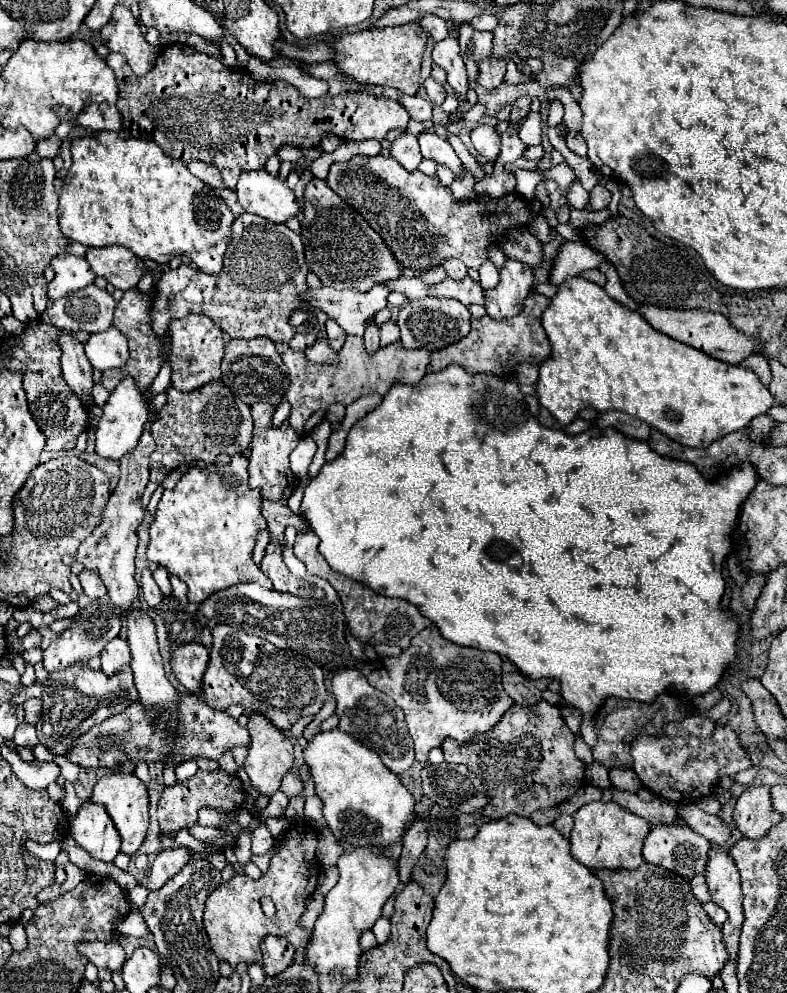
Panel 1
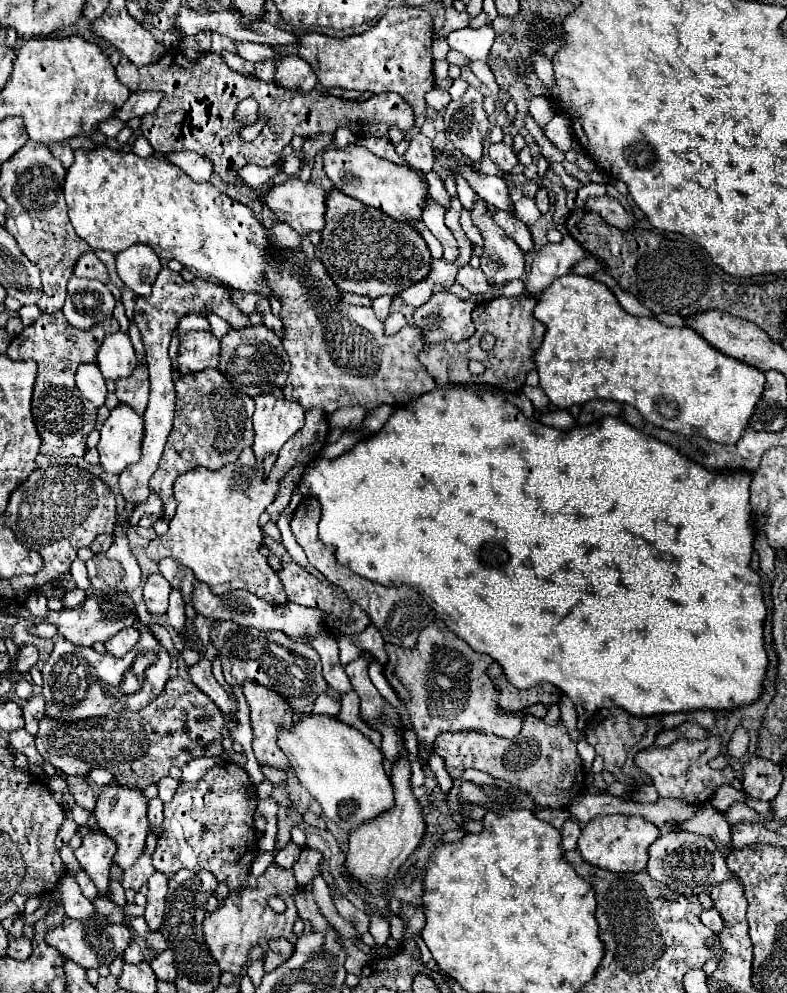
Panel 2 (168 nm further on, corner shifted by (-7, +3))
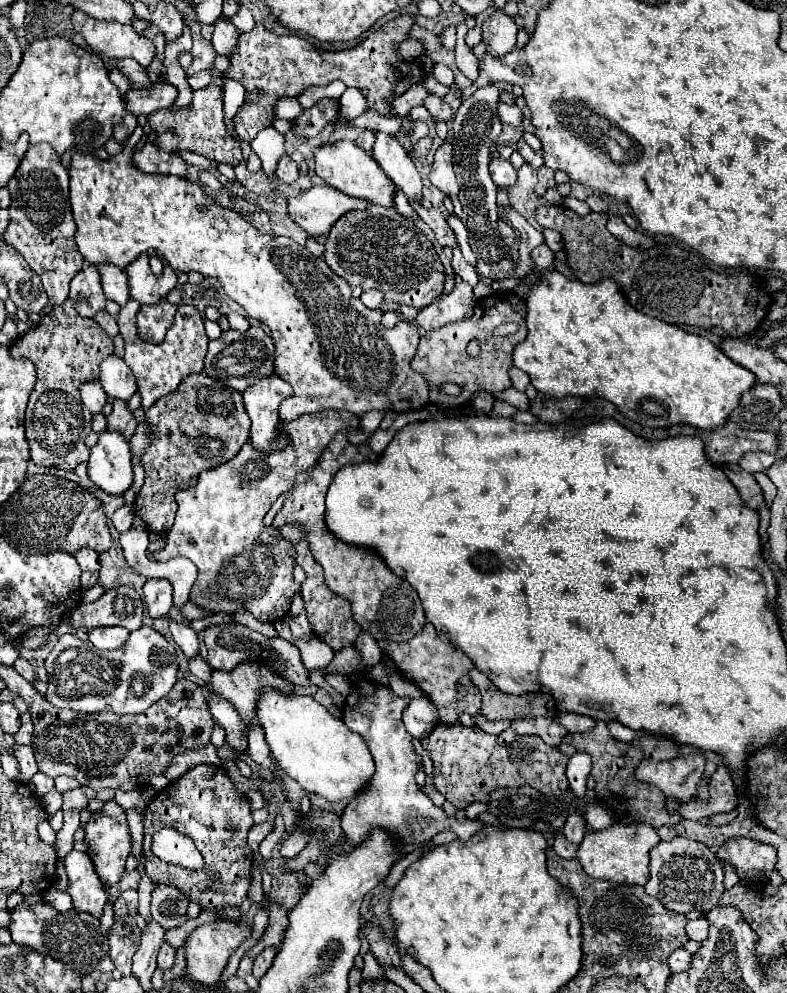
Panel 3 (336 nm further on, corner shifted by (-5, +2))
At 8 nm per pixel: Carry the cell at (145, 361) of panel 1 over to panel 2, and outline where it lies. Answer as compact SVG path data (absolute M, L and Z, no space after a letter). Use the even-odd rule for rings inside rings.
M137 366L135 372L129 378L117 380L117 390L115 396L119 402L135 408L135 412L143 414L147 408L147 398L149 398L149 376L145 366Z

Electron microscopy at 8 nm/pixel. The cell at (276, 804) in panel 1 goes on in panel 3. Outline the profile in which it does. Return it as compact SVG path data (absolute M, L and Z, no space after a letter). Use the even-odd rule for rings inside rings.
M267 821L267 823L259 823L259 825L253 825L251 827L251 831L249 831L249 847L253 849L253 851L257 851L259 849L259 843L269 835L273 831L273 823L271 821Z

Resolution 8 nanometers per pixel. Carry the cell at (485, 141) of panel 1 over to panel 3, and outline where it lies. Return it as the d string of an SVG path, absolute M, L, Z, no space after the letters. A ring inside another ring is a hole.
M501 157L491 159L491 163L489 163L489 173L491 173L495 185L513 187L515 181L517 181L517 171L515 171L515 167L511 165L509 159L501 159Z

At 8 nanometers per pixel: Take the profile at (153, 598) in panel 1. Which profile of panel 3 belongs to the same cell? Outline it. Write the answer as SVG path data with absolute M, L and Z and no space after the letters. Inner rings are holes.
M147 579L143 585L143 595L147 599L147 609L153 619L165 617L173 605L173 589L165 579Z

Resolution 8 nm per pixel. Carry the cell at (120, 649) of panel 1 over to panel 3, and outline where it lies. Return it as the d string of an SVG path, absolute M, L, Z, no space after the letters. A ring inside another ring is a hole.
M105 627L105 629L97 629L89 635L89 641L97 647L97 649L119 649L121 645L125 645L125 641L129 639L129 629L121 629L121 627Z

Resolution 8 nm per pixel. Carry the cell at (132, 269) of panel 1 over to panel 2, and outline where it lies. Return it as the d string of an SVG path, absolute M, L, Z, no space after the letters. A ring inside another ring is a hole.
M133 244L131 248L119 252L115 256L117 272L127 288L131 288L137 296L149 296L151 286L161 270L161 262L151 248L145 244Z

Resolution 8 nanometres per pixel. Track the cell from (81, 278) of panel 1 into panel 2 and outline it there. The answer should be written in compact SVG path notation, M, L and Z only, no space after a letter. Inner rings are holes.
M89 250L87 254L83 254L75 266L75 276L79 278L95 278L95 280L101 280L103 284L109 282L109 274L107 274L107 268L105 264L97 258L97 254L93 250Z

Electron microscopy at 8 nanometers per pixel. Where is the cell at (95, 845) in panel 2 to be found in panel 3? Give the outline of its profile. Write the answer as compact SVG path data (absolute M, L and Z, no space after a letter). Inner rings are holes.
M73 849L63 859L63 863L67 869L67 877L69 877L67 893L73 899L73 909L101 917L107 895L103 891L101 879L95 873L95 865L91 857L85 851Z

